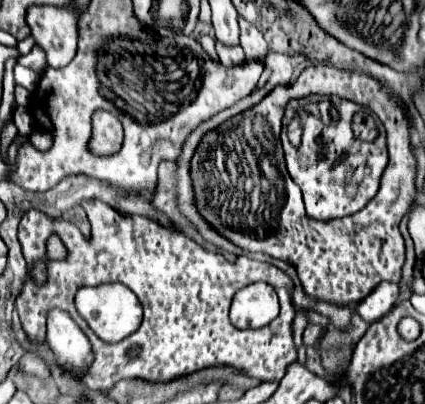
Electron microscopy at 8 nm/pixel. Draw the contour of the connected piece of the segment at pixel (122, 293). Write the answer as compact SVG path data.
M107 283L99 287L81 287L75 295L75 307L77 313L87 321L87 325L93 329L93 333L105 341L105 343L119 343L127 335L135 333L139 329L139 323L143 319L143 309L139 299L135 299L135 293L123 287L121 283Z

